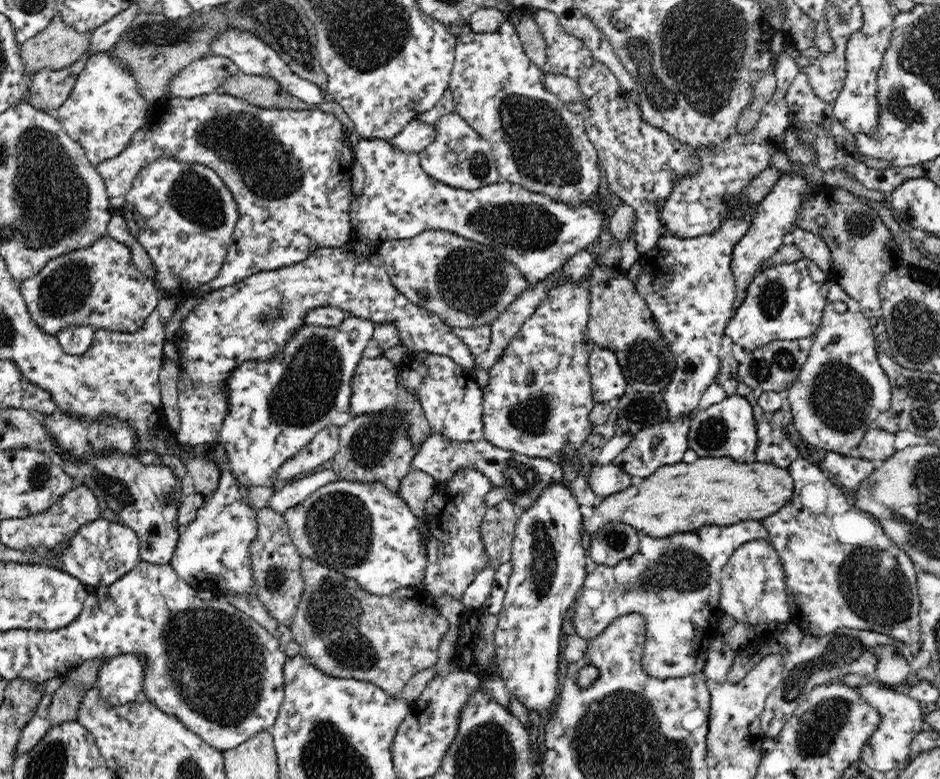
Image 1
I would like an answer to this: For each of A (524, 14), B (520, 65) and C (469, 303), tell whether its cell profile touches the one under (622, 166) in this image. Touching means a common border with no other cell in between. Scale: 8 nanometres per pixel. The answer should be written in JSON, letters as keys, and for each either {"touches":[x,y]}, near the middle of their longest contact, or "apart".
{"A":{"touches":[541,36]},"B":{"touches":[590,142]},"C":"apart"}

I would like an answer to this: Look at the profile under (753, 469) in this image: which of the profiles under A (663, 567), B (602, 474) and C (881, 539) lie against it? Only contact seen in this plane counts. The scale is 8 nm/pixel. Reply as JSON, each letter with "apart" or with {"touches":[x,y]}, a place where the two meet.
{"A":{"touches":[698,528]},"B":{"touches":[618,491]},"C":{"touches":[790,497]}}

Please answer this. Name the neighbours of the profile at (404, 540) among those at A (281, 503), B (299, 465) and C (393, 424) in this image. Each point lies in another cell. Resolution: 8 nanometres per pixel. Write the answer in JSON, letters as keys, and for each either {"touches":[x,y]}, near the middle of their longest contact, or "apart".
{"A":{"touches":[318,489]},"B":"apart","C":{"touches":[371,481]}}

